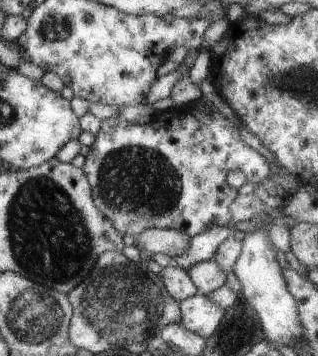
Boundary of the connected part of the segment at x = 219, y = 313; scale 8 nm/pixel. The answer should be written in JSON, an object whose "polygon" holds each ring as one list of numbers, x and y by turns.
{"polygon":[[197,293,180,302,183,327,204,338,214,335,221,320,225,317,226,310,211,301,209,296]]}

